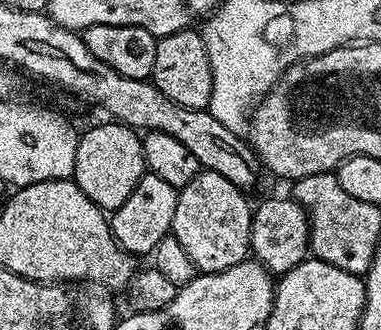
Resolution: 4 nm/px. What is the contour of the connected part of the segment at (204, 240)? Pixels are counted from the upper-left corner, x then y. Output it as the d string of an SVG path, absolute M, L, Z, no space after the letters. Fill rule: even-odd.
M202 169L201 173L191 180L182 190L177 192L177 203L175 204L175 220L173 221L172 233L179 244L191 256L197 271L203 274L214 274L223 272L227 268L235 268L235 264L246 261L250 257L249 237L251 236L251 224L253 223L253 210L251 202L247 199L246 191L239 189L227 176L219 176L219 172L211 172Z

